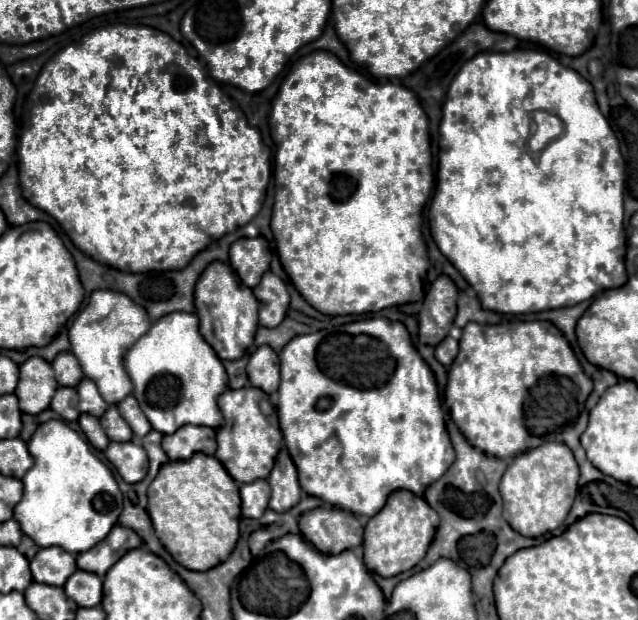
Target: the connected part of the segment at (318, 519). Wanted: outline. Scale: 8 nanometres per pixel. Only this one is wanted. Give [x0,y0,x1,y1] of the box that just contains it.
[300,507,362,555]

